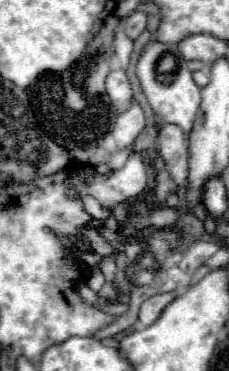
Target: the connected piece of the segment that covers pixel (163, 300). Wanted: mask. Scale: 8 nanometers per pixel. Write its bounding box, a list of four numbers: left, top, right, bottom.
[139,292,173,326]

